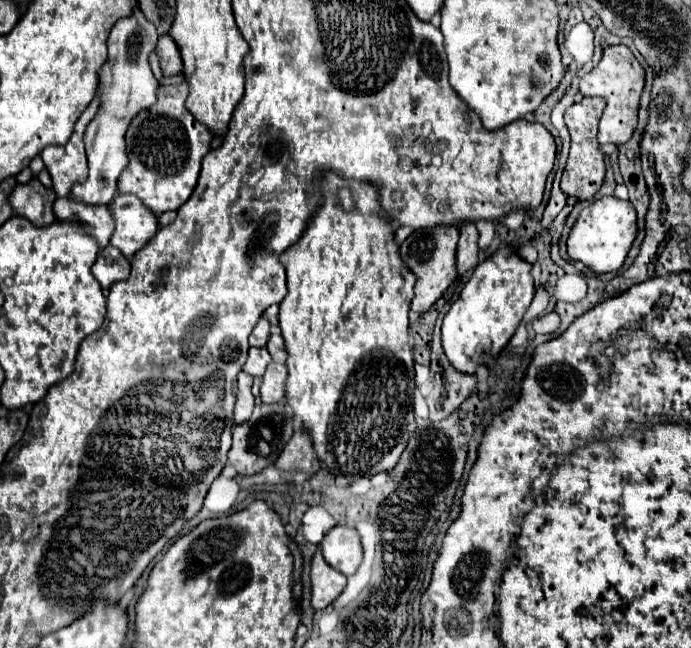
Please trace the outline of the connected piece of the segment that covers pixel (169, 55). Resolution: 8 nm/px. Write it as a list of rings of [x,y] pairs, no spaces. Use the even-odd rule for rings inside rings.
[[[161,36],[159,42],[157,42],[155,52],[159,56],[163,76],[177,76],[177,74],[181,74],[181,68],[183,68],[181,54],[179,54],[175,42],[171,40],[171,36]]]

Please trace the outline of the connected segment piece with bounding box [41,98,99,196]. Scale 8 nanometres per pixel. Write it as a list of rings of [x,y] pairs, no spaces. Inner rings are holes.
[[[99,98],[91,100],[85,112],[79,116],[75,130],[65,146],[47,146],[41,152],[45,168],[53,178],[53,190],[57,196],[67,196],[73,184],[81,184],[87,178],[87,156],[83,146],[83,132],[99,110]]]

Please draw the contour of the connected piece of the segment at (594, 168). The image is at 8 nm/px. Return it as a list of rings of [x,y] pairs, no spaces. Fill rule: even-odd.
[[[595,96],[595,98],[583,98],[575,102],[565,112],[565,122],[571,134],[571,152],[561,176],[561,190],[567,196],[575,196],[579,200],[593,200],[593,196],[597,194],[597,190],[605,180],[605,156],[597,142],[597,124],[603,114],[603,108],[605,108],[605,102],[599,96]]]

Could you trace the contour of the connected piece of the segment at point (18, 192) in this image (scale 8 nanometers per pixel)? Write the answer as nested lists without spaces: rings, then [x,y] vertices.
[[[33,178],[27,184],[19,184],[9,202],[15,210],[15,214],[29,218],[35,226],[49,226],[55,222],[53,214],[53,202],[55,192],[51,188],[45,188],[37,178]]]

